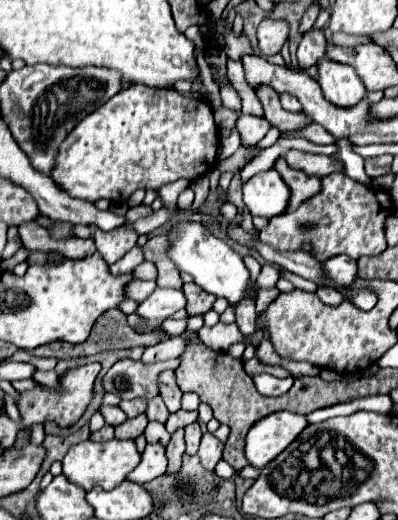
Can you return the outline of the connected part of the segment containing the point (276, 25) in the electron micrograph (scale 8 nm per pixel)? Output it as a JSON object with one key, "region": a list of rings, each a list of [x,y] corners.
{"region":[[[264,18],[258,26],[258,42],[264,56],[278,54],[290,36],[290,24],[286,20]]]}

